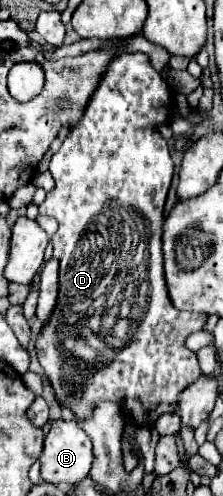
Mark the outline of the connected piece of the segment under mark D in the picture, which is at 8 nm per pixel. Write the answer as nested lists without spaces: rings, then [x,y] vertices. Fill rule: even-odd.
[[[120,53],[116,55],[110,65],[106,67],[106,71],[100,77],[98,87],[94,89],[94,95],[90,95],[84,115],[78,123],[72,125],[70,133],[66,135],[62,147],[52,155],[50,159],[50,173],[54,177],[56,187],[46,195],[44,203],[38,205],[38,213],[40,215],[50,215],[58,221],[58,231],[52,235],[52,243],[54,243],[54,257],[60,261],[60,289],[58,289],[58,303],[48,319],[48,323],[40,329],[38,337],[36,337],[36,353],[38,353],[38,361],[54,389],[56,401],[62,407],[68,407],[78,419],[82,417],[92,417],[92,411],[96,409],[96,403],[100,401],[114,401],[122,413],[126,415],[126,419],[130,423],[134,423],[136,427],[152,427],[156,423],[156,419],[164,413],[176,413],[178,411],[178,395],[190,387],[190,383],[194,383],[194,379],[198,379],[200,367],[196,361],[196,355],[192,351],[188,351],[184,347],[184,339],[192,333],[198,331],[204,321],[206,315],[196,315],[190,311],[178,311],[172,307],[168,293],[166,293],[166,283],[164,283],[164,269],[162,269],[162,223],[164,223],[164,201],[166,201],[166,193],[172,181],[172,173],[174,173],[174,165],[170,159],[170,151],[168,151],[168,143],[166,139],[156,131],[156,123],[164,123],[170,115],[170,107],[172,107],[172,89],[170,85],[162,79],[162,75],[158,71],[154,71],[154,67],[150,65],[148,55],[144,53]],[[126,213],[126,219],[122,219],[120,215]],[[92,317],[96,317],[96,321],[100,321],[100,337],[90,337],[96,333],[96,329],[88,331],[84,329],[84,323],[90,323]]]

